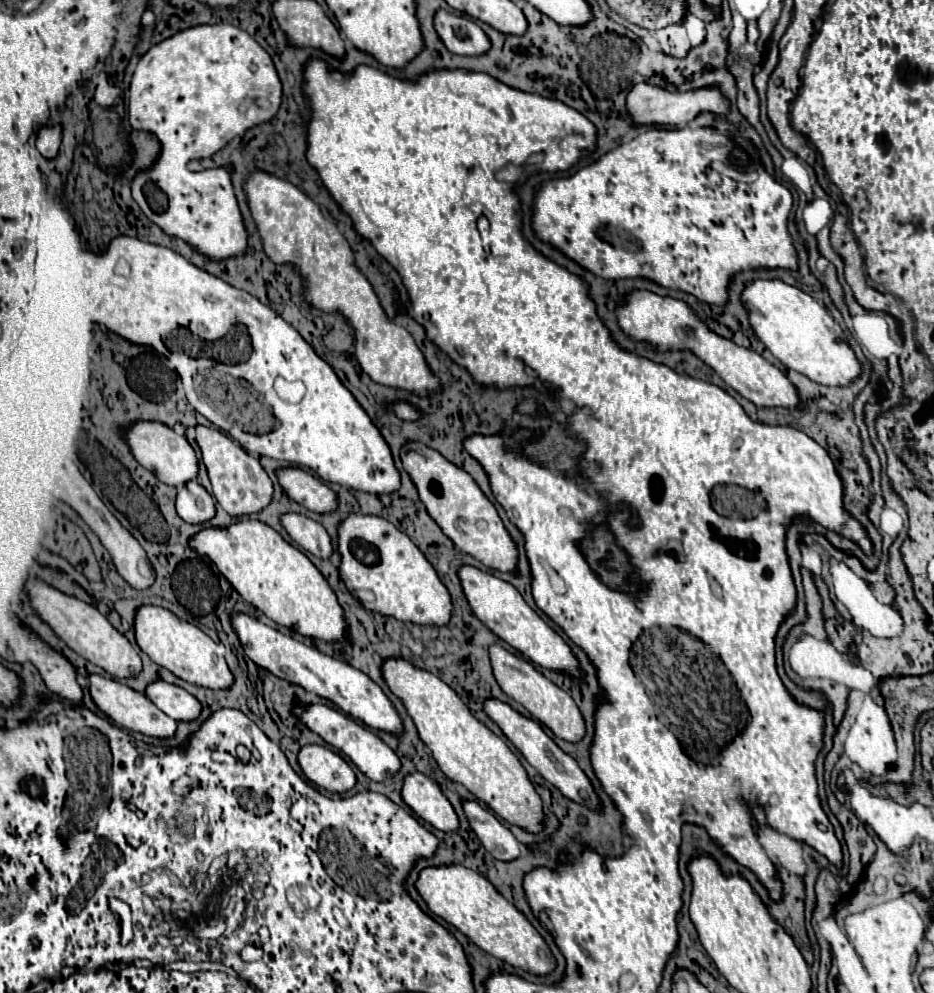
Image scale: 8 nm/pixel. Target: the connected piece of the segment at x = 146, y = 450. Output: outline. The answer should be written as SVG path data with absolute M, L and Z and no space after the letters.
M138 422L126 432L126 442L134 454L134 458L150 470L160 482L168 486L182 486L198 476L198 458L186 436L176 434L172 428L160 422Z

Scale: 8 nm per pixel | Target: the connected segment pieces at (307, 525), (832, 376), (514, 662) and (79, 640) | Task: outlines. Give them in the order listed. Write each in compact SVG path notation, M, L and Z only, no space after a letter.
M284 514L282 524L284 524L286 532L292 536L292 540L298 542L310 554L314 554L322 560L332 556L332 552L334 552L332 540L322 524L310 520L308 516L302 516L302 514Z
M754 280L752 284L746 286L746 290L742 294L742 302L750 314L750 324L756 332L756 336L788 370L796 370L796 372L804 374L806 378L810 378L812 382L824 384L824 386L846 386L846 384L852 384L856 378L860 378L862 366L860 366L854 350L848 346L848 340L846 340L840 324L824 310L824 306L820 306L806 292L802 292L794 286L788 286L780 280Z
M500 646L490 648L490 660L492 660L494 676L496 676L498 684L500 684L500 688L508 696L512 696L516 702L520 702L540 724L550 728L554 732L554 736L558 736L558 738L562 738L566 742L578 742L578 740L584 738L586 724L584 724L584 718L582 718L578 706L570 698L570 694L560 690L548 678L544 678L528 660L518 658L518 656L506 652Z
M30 580L26 584L26 590L32 598L32 606L38 612L38 616L56 632L58 638L62 638L76 654L82 658L90 660L92 664L100 666L104 672L108 672L114 678L132 678L140 674L142 670L142 660L132 648L132 644L92 606L86 604L74 596L62 594L60 590L40 582L40 580Z

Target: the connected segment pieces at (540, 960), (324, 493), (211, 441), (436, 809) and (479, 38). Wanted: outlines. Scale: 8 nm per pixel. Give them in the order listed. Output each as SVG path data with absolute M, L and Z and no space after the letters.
M464 866L424 868L420 872L416 888L436 916L456 926L484 952L536 976L548 976L556 968L556 960L538 930L482 874Z
M282 468L276 472L276 476L284 492L298 504L306 506L310 512L328 514L338 508L336 492L310 472L300 468Z
M196 426L196 442L202 450L202 460L212 482L214 498L230 516L256 514L272 502L274 486L270 476L260 466L260 462L254 456L250 456L238 442L228 438L224 432L206 426Z
M412 772L404 780L402 788L404 802L428 824L442 832L456 832L460 826L458 814L450 800L444 796L440 786L420 772Z
M438 10L434 18L434 28L452 54L478 56L490 50L490 38L474 20L466 16Z

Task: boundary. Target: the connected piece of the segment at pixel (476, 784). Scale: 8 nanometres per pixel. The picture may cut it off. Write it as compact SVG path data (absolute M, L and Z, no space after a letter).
M402 658L386 660L382 672L390 690L404 702L422 742L432 750L434 760L450 780L466 786L502 820L532 834L544 828L544 804L524 766L504 740L472 716L468 706L448 684Z

